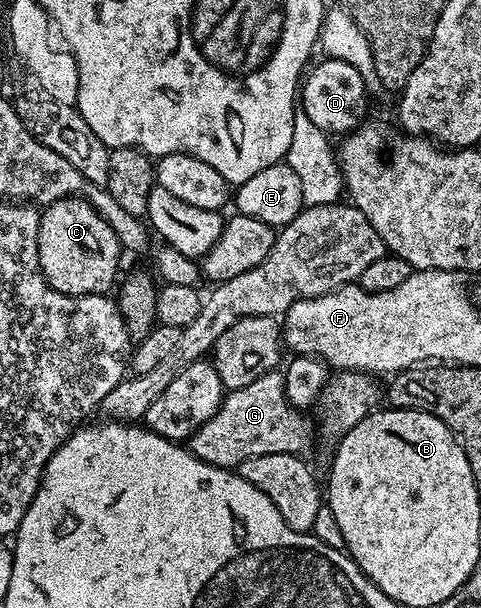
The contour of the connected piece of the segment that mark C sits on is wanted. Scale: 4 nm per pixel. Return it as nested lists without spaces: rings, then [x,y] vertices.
[[[78,196],[62,198],[61,200],[51,203],[50,206],[46,207],[46,209],[40,213],[39,263],[41,264],[41,272],[45,276],[45,280],[57,292],[61,292],[62,294],[107,294],[108,291],[110,291],[110,286],[113,284],[115,286],[117,282],[115,277],[117,277],[119,274],[119,254],[121,255],[121,247],[119,245],[119,241],[117,240],[117,236],[113,232],[113,228],[109,228],[107,221],[105,221],[102,216],[98,214],[97,211],[95,211],[86,200],[84,200],[84,198]]]

